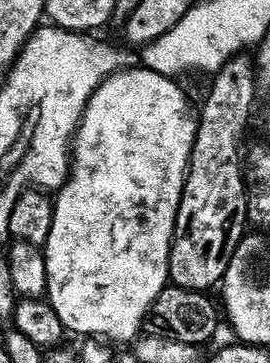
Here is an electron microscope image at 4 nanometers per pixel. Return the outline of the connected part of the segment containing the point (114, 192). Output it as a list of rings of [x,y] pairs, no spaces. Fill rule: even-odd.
[[[138,66],[135,68],[127,68],[120,72],[116,72],[114,76],[109,76],[100,84],[95,91],[91,94],[91,98],[87,102],[87,106],[83,110],[81,120],[77,123],[77,131],[73,134],[71,141],[71,163],[69,165],[68,179],[60,188],[55,192],[55,199],[53,200],[53,221],[51,222],[51,230],[47,234],[47,242],[43,245],[43,251],[45,254],[45,265],[47,266],[47,301],[50,307],[53,308],[55,314],[62,320],[62,326],[70,333],[81,332],[82,337],[99,336],[102,337],[114,345],[120,346],[120,344],[128,345],[130,342],[137,339],[139,333],[142,331],[145,323],[145,315],[149,312],[149,307],[155,302],[155,298],[161,293],[164,288],[167,287],[167,281],[169,279],[169,247],[173,241],[173,227],[175,226],[175,218],[177,217],[177,211],[179,210],[179,202],[181,201],[181,191],[185,185],[185,171],[189,168],[189,155],[191,154],[191,146],[195,142],[195,134],[197,133],[198,117],[195,115],[195,108],[189,105],[187,97],[181,93],[181,88],[177,85],[176,79],[164,76],[161,72],[152,72],[150,68],[144,66]]]

